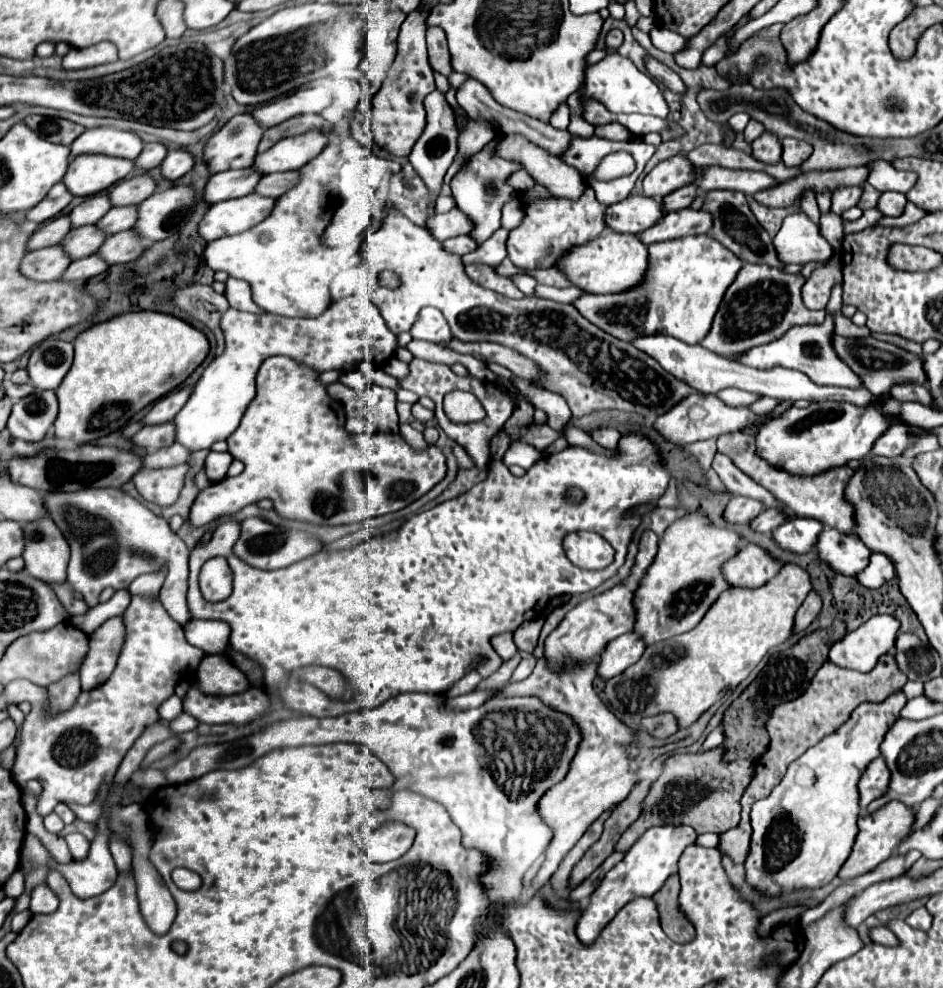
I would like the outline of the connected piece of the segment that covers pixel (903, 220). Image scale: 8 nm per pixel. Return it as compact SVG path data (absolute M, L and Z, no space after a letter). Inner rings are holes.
M908 201L906 209L904 209L904 213L900 217L883 217L878 221L877 225L882 225L883 227L906 227L906 225L910 225L914 221L920 221L924 215L926 215L924 209L920 209L920 207L916 207L914 203Z

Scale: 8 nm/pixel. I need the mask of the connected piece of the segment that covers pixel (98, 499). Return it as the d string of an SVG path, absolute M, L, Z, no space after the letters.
M98 487L72 493L44 493L44 507L48 517L60 527L70 543L68 581L74 591L84 595L86 605L92 609L98 605L98 597L106 587L128 589L128 585L144 575L166 569L166 579L160 589L160 603L180 625L186 625L192 615L186 603L188 589L188 547L170 531L164 517L154 515L134 497L122 489Z

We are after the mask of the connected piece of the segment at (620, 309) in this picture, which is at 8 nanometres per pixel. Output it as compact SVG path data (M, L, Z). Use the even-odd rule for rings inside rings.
M692 235L652 243L650 279L626 295L582 295L574 307L602 331L632 341L638 335L666 333L684 343L700 343L712 325L726 289L736 279L742 261L710 235Z

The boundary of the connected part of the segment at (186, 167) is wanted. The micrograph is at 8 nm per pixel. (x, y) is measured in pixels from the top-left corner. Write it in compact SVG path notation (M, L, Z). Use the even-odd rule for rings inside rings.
M172 149L162 161L162 175L170 181L180 179L194 167L194 155L188 149Z

